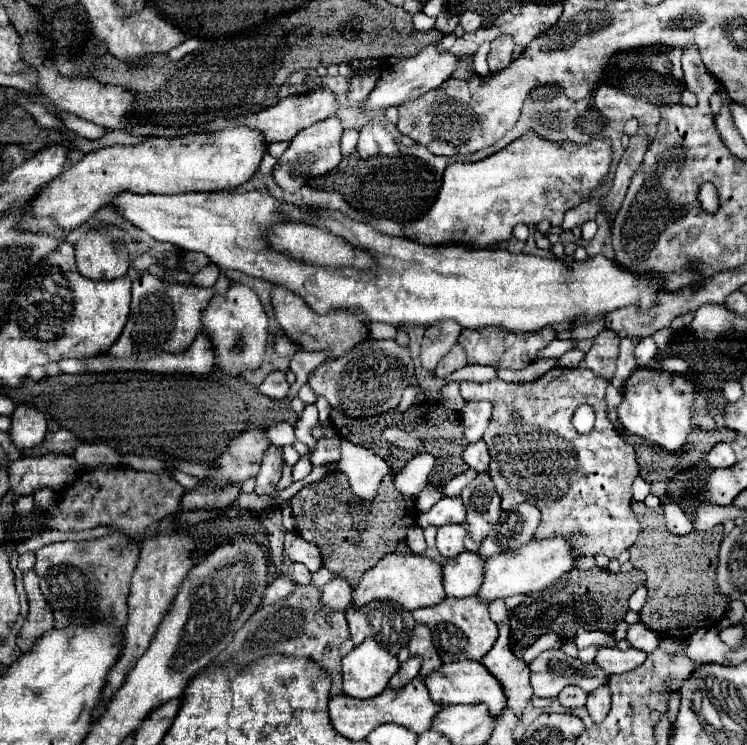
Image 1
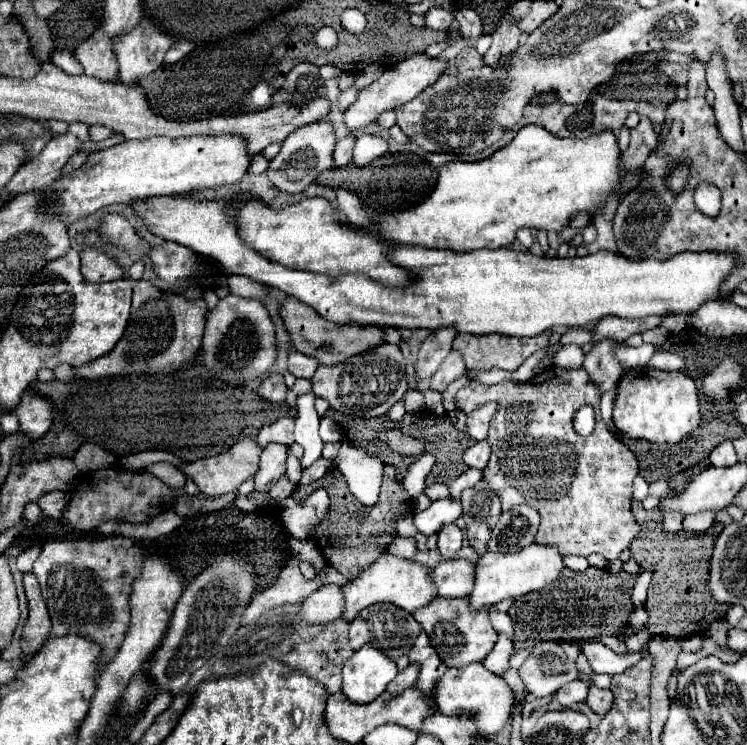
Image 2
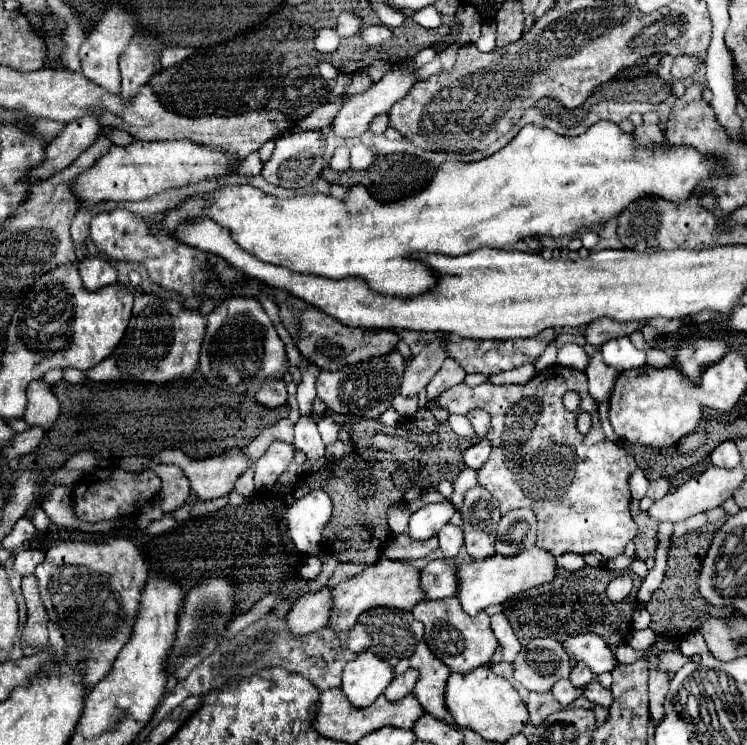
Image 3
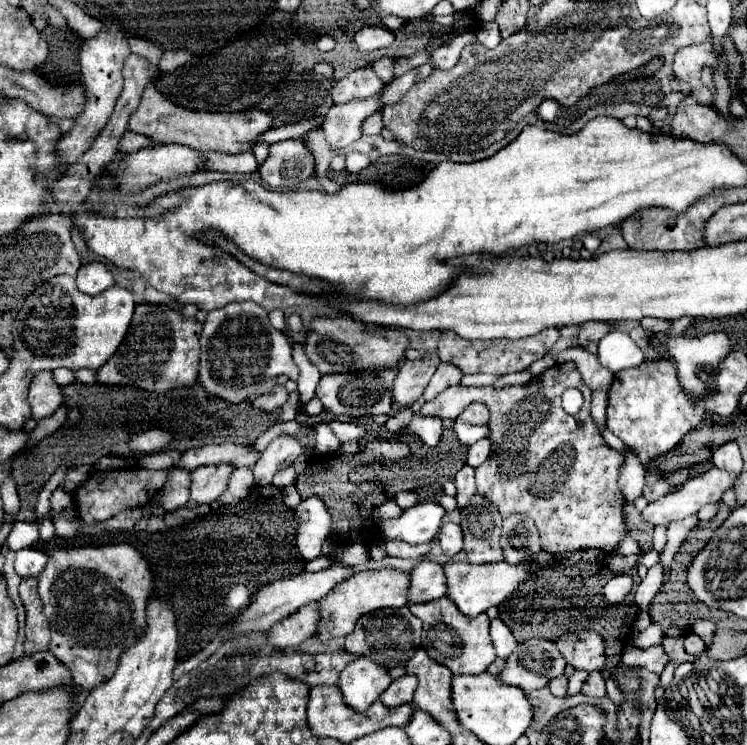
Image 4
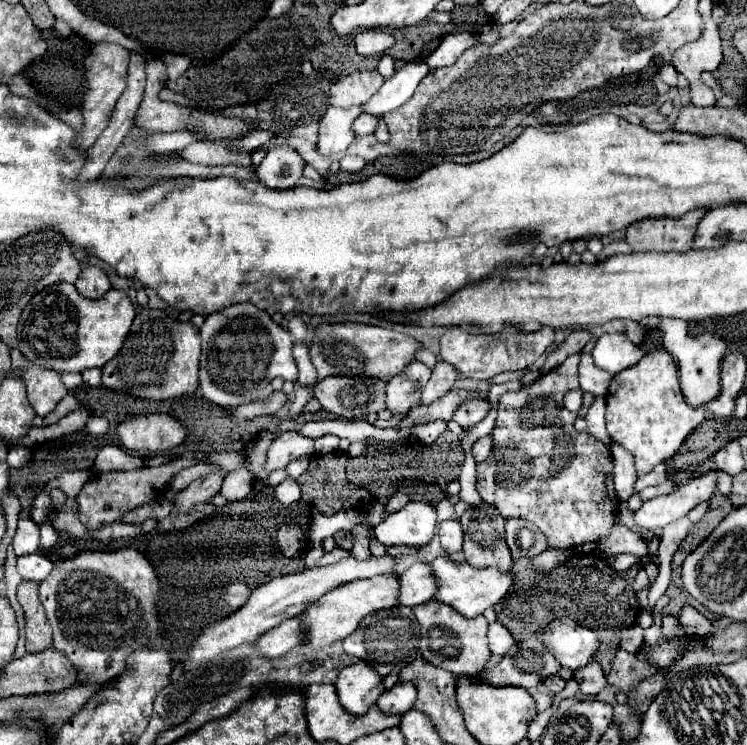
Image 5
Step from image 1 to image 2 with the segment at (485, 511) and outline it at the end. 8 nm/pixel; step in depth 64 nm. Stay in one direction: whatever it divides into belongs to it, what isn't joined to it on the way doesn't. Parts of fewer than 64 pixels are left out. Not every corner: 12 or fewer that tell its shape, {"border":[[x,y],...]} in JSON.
{"border":[[482,480],[462,492],[470,548],[488,552],[500,498]]}

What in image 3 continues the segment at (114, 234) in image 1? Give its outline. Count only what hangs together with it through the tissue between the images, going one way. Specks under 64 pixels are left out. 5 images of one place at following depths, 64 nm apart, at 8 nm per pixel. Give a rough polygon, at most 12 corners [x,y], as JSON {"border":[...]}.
{"border":[[102,258],[78,264],[84,288],[96,292],[116,282],[116,270]]}

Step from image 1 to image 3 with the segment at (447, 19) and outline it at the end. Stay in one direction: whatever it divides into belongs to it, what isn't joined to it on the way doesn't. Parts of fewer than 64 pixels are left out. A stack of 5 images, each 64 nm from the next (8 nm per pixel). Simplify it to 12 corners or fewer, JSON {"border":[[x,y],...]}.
{"border":[[426,6],[412,14],[420,26],[436,28],[442,16],[434,6]]}

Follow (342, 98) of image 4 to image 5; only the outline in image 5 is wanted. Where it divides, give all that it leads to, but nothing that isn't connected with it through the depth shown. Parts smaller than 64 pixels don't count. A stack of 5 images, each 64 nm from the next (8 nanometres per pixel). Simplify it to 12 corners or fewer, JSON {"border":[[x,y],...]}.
{"border":[[358,71],[332,83],[330,105],[362,105],[381,87],[378,71]]}

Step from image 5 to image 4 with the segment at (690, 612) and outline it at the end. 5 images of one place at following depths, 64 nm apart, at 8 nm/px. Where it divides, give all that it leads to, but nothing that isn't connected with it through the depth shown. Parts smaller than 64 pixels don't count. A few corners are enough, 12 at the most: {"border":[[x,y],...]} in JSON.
{"border":[[710,620],[692,622],[692,632],[698,634],[706,645],[716,632]]}

